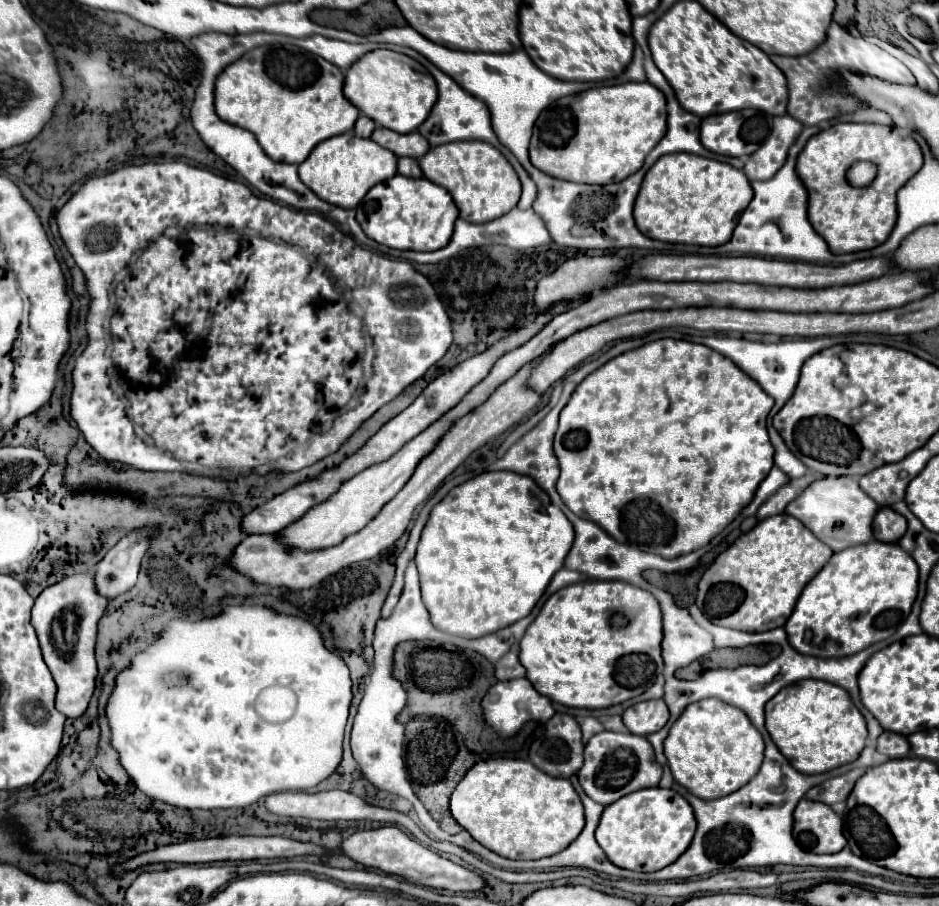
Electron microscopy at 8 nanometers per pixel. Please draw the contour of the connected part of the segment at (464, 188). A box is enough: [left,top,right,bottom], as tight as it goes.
[421,142,521,222]

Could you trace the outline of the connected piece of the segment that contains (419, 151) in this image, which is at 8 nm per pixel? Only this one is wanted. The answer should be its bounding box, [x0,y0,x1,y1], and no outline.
[371,126,429,158]

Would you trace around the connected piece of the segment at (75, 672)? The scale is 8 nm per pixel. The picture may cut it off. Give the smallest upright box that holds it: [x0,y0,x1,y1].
[33,574,107,718]

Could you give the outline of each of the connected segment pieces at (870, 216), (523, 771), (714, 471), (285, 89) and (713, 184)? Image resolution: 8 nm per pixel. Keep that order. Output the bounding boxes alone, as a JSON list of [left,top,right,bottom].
[[797,122,923,254],[451,758,583,860],[555,338,773,558],[215,46,359,164],[633,154,751,246]]

